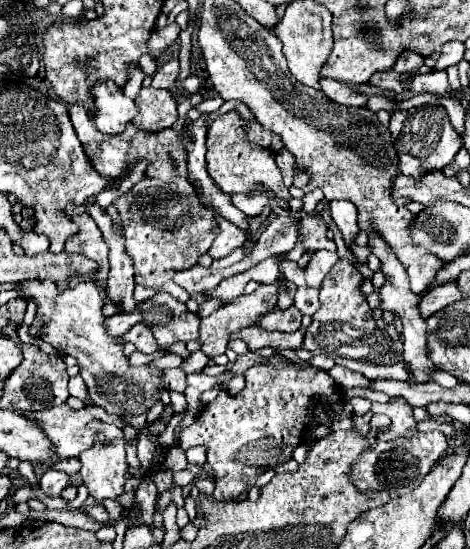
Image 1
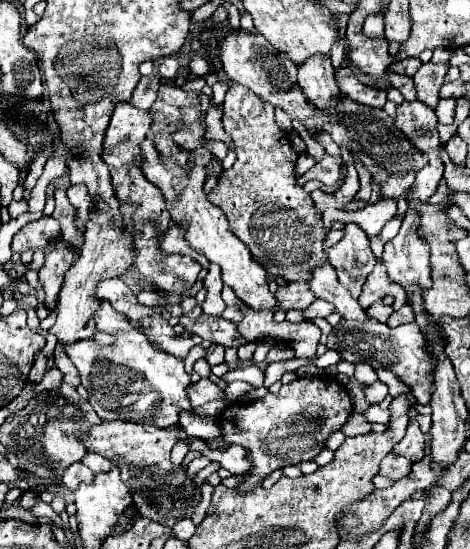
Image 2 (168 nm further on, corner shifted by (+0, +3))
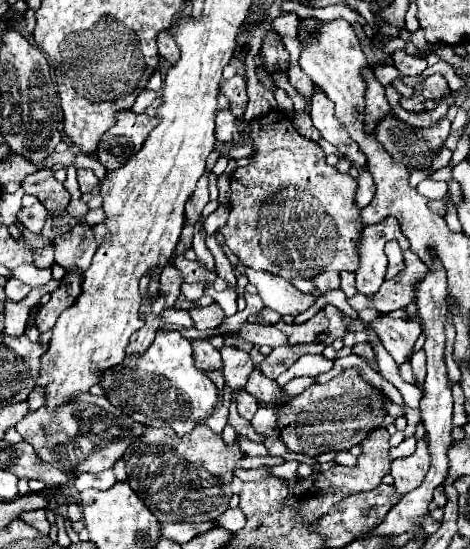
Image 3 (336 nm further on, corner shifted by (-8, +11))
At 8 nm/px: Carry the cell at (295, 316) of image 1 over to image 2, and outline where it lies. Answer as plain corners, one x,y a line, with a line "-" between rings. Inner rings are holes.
316,299
308,309
304,309
304,317
306,317
306,319
328,317
328,315
332,315
332,313
336,313
336,307
330,305
328,301
320,301
320,299

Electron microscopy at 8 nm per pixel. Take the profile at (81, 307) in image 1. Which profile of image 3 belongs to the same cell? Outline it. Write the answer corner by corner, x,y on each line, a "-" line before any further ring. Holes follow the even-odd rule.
162,327
156,329
154,341
144,353
130,355
120,367
102,373
100,387
106,399
126,411
128,417
134,417
134,421
148,427
172,427
180,435
192,431
200,419
210,417
218,401
216,385
204,371
194,367
190,341
180,331
164,331

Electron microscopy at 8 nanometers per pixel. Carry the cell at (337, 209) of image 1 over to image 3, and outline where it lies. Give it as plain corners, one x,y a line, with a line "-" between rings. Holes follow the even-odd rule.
388,217
384,223
366,225
358,237
358,269
356,269
356,289
364,295
376,293
384,281
386,255
384,243
388,239
398,239
400,225
396,217

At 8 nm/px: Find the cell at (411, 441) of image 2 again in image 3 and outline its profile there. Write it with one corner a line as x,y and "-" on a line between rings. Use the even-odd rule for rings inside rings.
420,439
416,443
416,451
410,457
398,457
398,459
392,461
390,475
394,477
396,491
400,495
404,495
410,489
416,489
416,485
420,485
420,481
424,479
428,465
430,465
428,443
424,439

